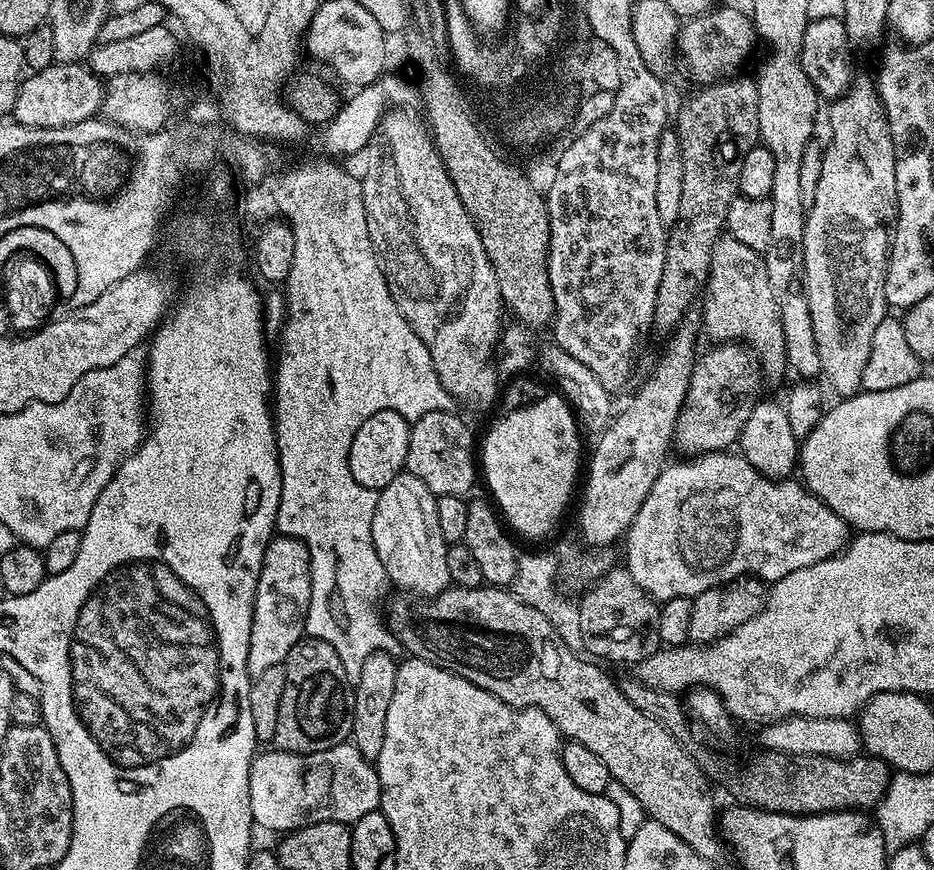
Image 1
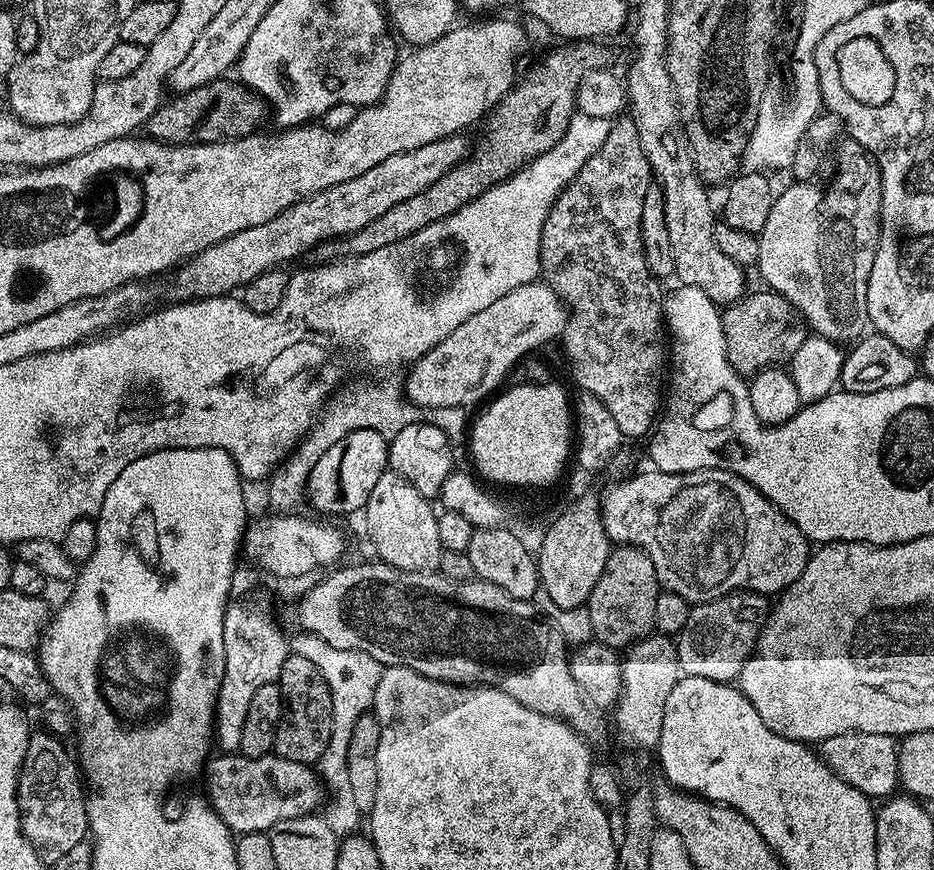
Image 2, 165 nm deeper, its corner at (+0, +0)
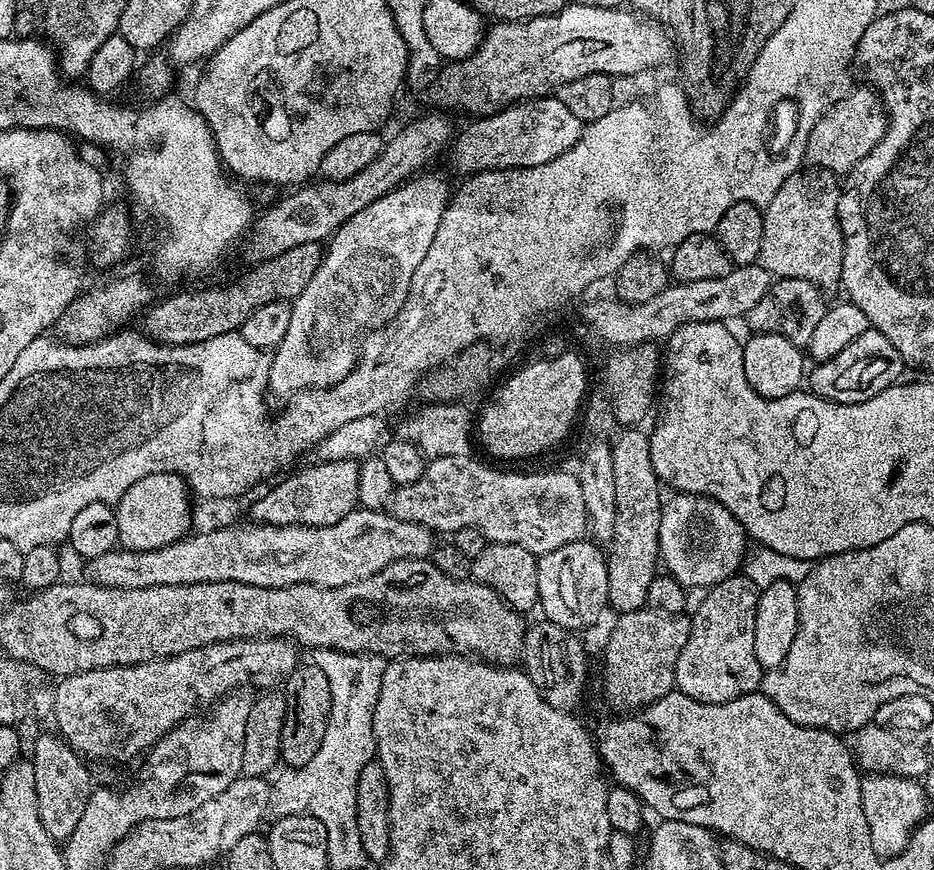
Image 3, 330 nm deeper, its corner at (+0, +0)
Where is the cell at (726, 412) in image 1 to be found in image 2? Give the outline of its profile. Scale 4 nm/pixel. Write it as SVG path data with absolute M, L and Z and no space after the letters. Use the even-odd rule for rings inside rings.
M749 291L731 306L725 307L720 317L726 338L728 364L745 378L755 376L763 368L787 365L806 337L804 318L796 307L776 292L763 291Z

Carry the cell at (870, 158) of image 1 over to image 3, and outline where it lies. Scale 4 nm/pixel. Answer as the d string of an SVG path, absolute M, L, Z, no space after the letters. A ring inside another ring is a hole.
M789 174L778 194L763 209L764 229L762 246L758 263L774 278L781 281L805 280L821 290L839 289L842 284L842 254L844 253L844 235L840 229L840 219L836 217L836 207L840 197L840 188L828 188L817 196L812 196L810 189L804 185L803 175Z

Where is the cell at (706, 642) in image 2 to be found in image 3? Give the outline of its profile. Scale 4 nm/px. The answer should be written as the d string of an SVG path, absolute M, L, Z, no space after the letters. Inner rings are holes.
M737 574L726 578L722 582L715 584L713 588L707 589L703 593L704 596L700 600L700 605L696 608L696 613L691 613L690 619L690 638L686 638L686 646L682 646L682 654L678 654L678 666L676 667L676 688L682 694L686 694L690 698L694 698L698 702L706 702L707 704L721 704L722 702L730 702L739 696L751 696L760 687L760 678L762 675L762 667L760 668L760 656L756 653L756 632L758 633L758 621L756 619L756 597L758 589L747 576Z

